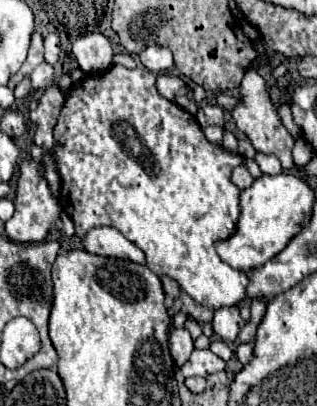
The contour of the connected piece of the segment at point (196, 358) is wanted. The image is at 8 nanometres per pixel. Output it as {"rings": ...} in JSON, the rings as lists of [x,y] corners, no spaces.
{"rings":[[[193,350],[189,362],[181,368],[183,376],[189,378],[189,376],[207,376],[209,370],[207,368],[213,368],[213,372],[219,372],[219,370],[225,370],[225,362],[215,356],[211,350]]]}

